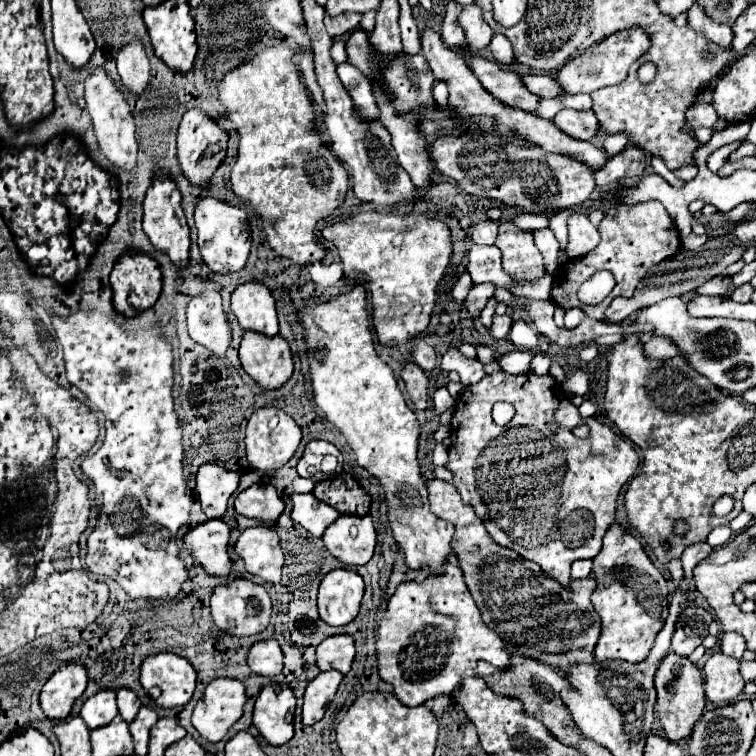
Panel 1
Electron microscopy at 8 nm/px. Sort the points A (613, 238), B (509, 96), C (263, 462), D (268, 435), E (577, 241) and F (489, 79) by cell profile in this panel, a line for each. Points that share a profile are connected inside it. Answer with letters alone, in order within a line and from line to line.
A
B F
C D
E

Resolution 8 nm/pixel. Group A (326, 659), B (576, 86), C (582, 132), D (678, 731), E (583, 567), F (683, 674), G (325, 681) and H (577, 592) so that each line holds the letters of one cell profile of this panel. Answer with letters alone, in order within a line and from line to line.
A
B
C
D F
E
G
H

